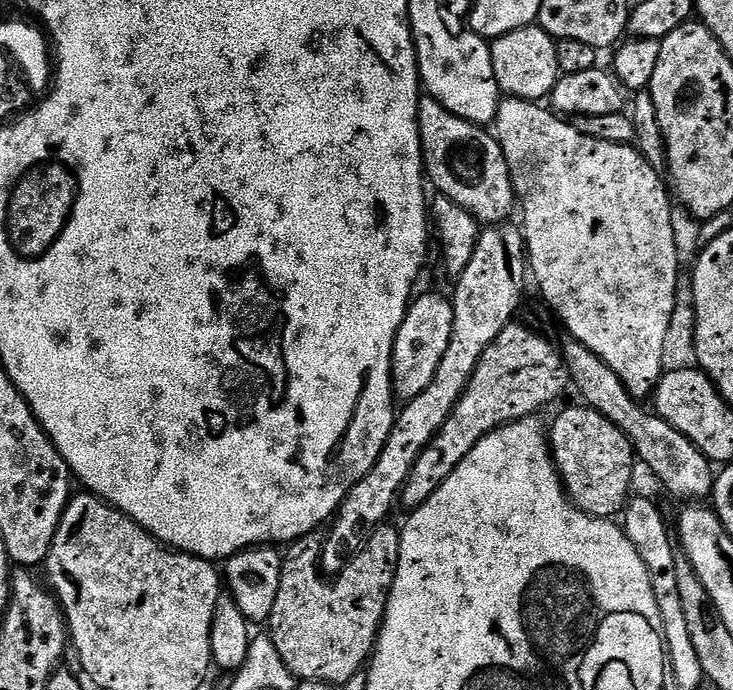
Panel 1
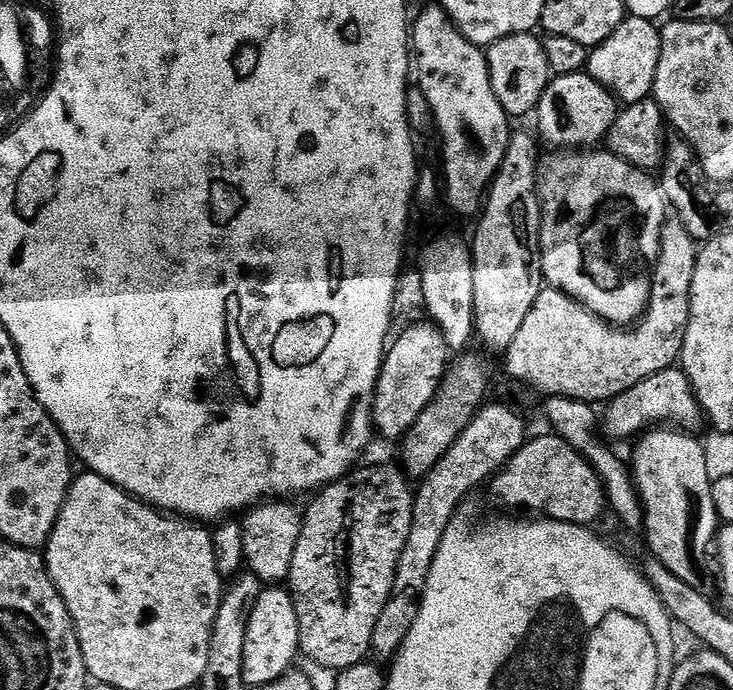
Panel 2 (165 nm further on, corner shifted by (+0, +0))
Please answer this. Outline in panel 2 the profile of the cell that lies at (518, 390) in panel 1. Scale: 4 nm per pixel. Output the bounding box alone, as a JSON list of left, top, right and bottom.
[506,214,698,404]

